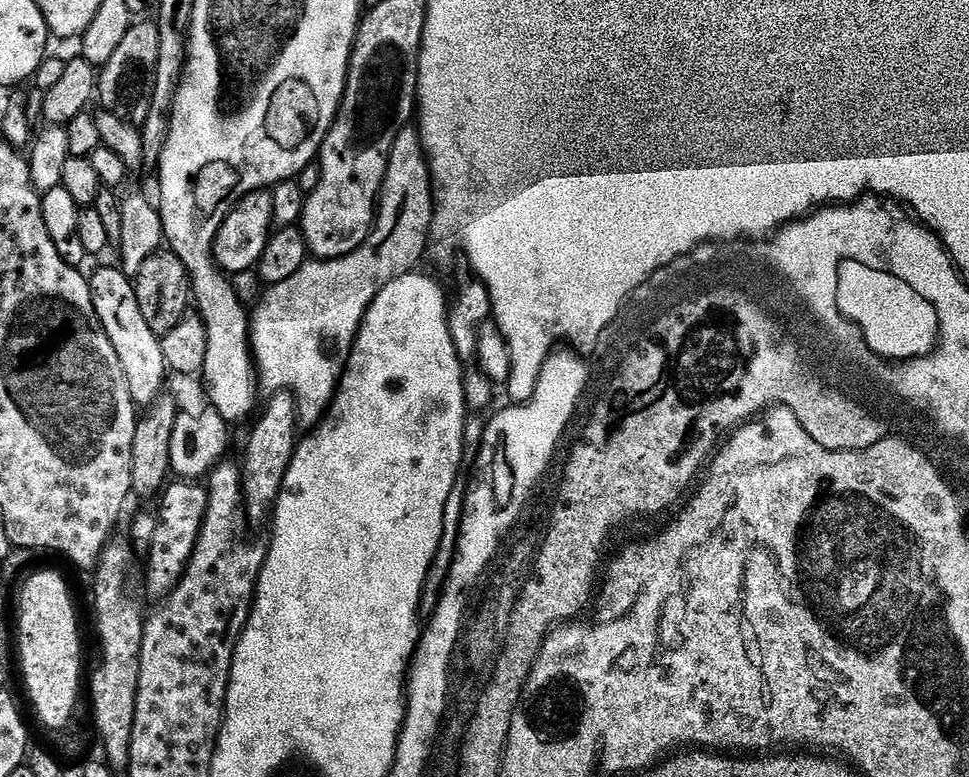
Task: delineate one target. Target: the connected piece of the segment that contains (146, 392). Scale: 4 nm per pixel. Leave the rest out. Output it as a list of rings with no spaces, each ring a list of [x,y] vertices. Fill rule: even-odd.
[[[123,267],[100,268],[91,273],[92,301],[96,323],[102,326],[106,338],[110,338],[110,346],[114,346],[114,354],[118,354],[118,362],[122,362],[122,370],[126,374],[126,382],[130,386],[132,400],[137,406],[151,406],[160,399],[164,388],[164,372],[166,365],[161,337],[146,326],[146,318],[138,306],[138,294],[133,277],[127,276]]]

